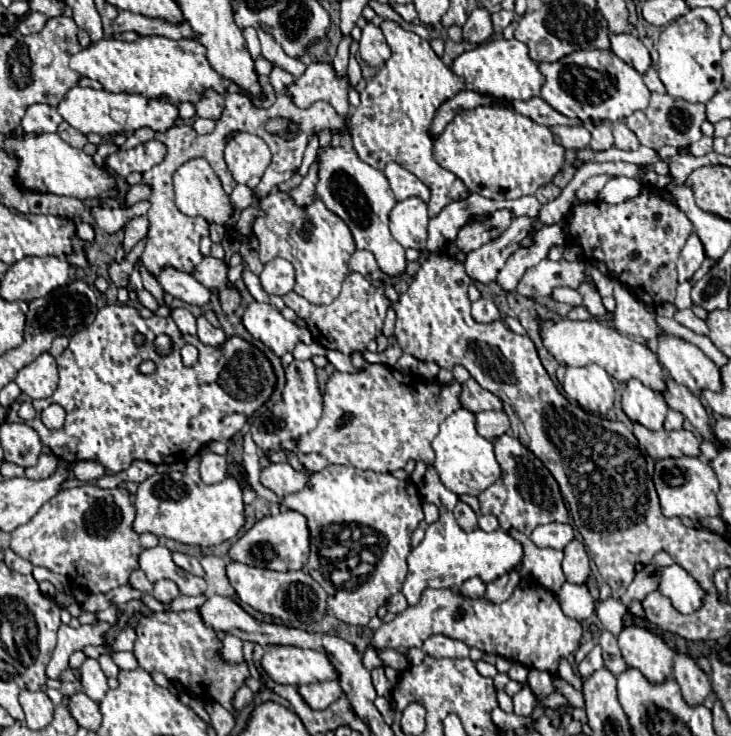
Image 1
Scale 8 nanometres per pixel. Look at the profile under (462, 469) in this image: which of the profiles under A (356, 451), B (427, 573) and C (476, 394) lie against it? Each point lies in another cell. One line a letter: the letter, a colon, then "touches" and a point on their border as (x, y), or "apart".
A: touches (438, 431)
B: touches (443, 483)
C: touches (469, 409)

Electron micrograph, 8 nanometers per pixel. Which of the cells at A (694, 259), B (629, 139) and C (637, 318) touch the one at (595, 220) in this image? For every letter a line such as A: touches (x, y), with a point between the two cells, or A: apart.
A: touches (679, 256)
B: apart
C: touches (632, 291)

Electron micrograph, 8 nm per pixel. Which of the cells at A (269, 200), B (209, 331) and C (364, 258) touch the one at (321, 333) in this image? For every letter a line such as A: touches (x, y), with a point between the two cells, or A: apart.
A: touches (322, 304)
B: apart
C: touches (362, 274)

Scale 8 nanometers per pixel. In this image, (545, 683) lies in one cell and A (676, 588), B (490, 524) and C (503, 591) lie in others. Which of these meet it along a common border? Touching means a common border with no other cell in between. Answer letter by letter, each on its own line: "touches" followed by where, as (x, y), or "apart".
A: apart
B: apart
C: apart

